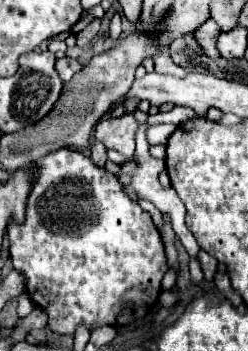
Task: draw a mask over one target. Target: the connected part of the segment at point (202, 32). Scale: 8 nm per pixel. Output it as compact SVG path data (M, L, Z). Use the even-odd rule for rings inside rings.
M207 20L207 22L203 22L203 24L193 32L193 36L195 36L195 40L199 42L201 50L203 50L209 58L217 58L217 56L219 56L219 54L217 54L217 48L215 48L217 36L219 36L217 24L213 24L211 20Z

